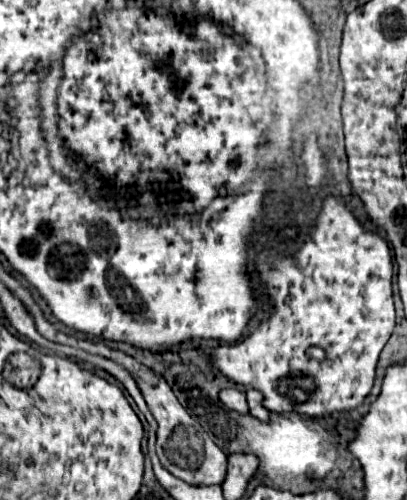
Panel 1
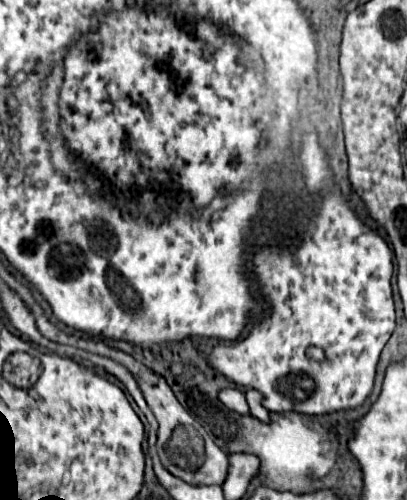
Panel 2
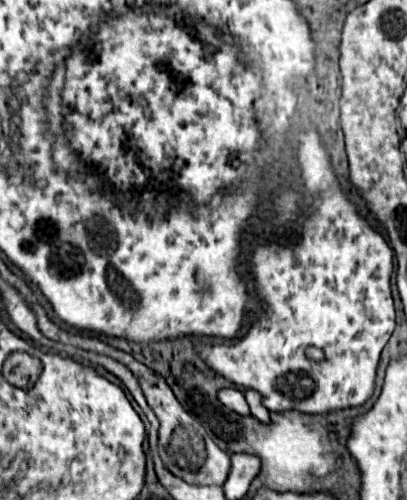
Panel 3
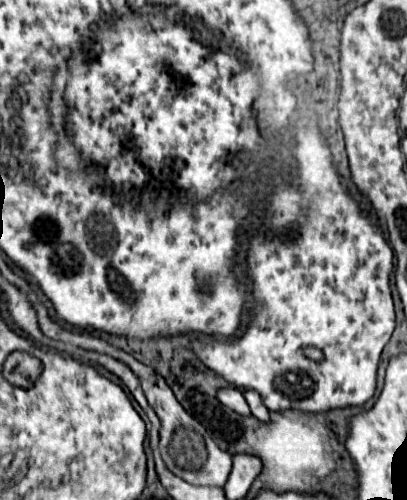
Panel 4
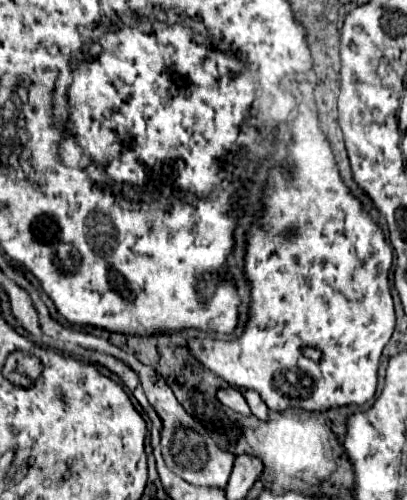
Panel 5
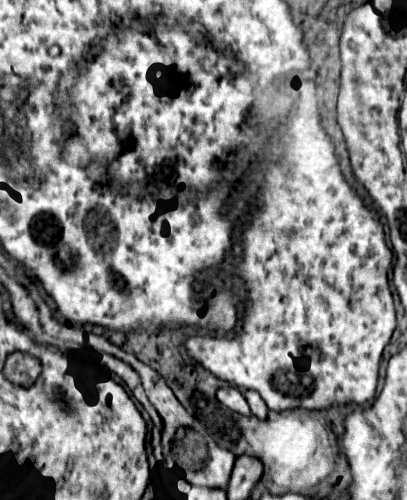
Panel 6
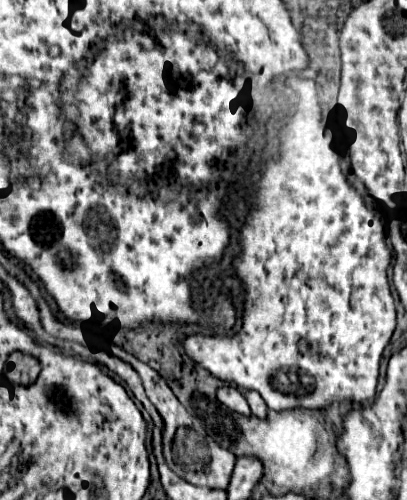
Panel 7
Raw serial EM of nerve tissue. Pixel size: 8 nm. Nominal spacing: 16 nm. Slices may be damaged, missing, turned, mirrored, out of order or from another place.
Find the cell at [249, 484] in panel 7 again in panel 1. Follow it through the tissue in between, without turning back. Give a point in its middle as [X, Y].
[241, 467]

